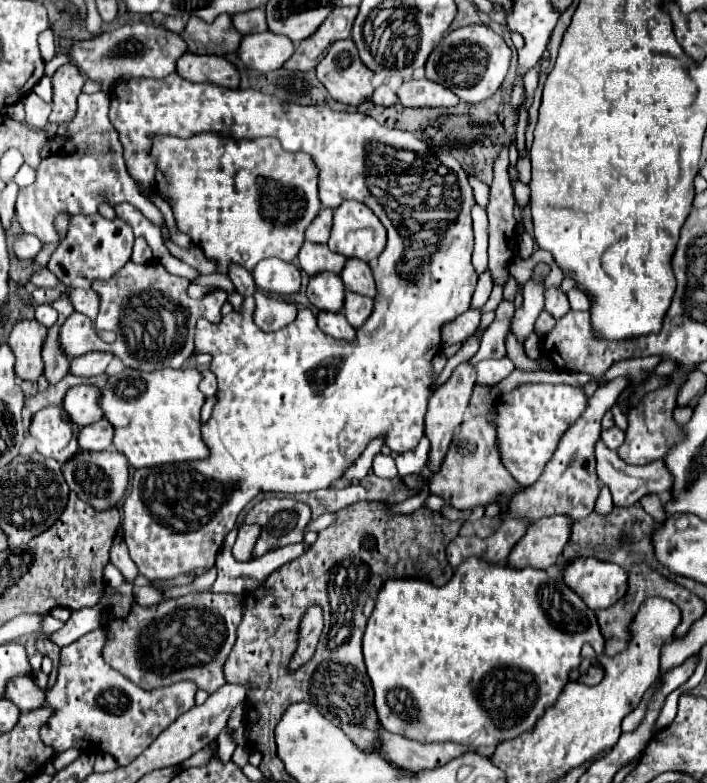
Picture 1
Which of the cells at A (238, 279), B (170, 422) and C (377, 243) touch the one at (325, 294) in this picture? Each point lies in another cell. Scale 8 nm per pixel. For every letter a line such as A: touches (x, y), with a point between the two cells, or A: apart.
A: apart
B: apart
C: apart

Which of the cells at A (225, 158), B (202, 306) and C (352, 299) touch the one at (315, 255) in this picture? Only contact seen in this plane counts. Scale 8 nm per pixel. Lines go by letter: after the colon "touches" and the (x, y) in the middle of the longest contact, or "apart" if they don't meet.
A: touches (300, 247)
B: apart
C: apart

